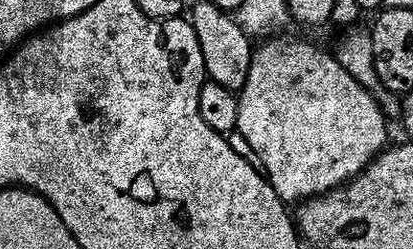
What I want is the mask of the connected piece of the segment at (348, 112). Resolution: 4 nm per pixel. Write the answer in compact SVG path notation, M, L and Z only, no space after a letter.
M267 38L262 41L263 44L254 49L251 54L251 65L249 66L249 78L245 78L245 86L240 88L237 95L239 105L237 106L237 136L240 136L245 143L251 147L250 155L257 161L268 182L277 190L277 194L285 202L302 202L310 200L313 196L319 196L322 192L332 192L334 188L341 188L348 180L353 179L358 172L366 168L370 160L374 160L384 148L388 147L387 123L388 117L379 106L379 101L373 93L357 82L329 51L322 52L315 44L306 44L303 40L279 40L283 38Z

